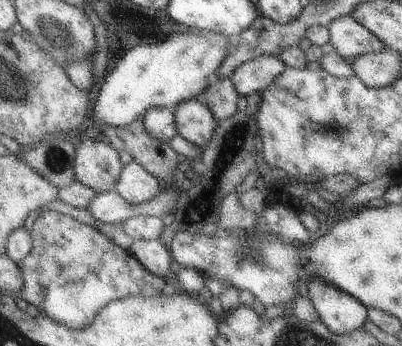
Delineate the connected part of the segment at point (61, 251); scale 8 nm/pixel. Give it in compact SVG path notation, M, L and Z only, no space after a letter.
M44 210L33 224L31 231L32 253L19 265L23 284L16 296L34 305L42 315L64 323L70 329L84 329L102 307L114 299L128 296L155 296L161 293L166 281L150 273L130 251L123 250L97 228L78 222L74 217L53 210Z

